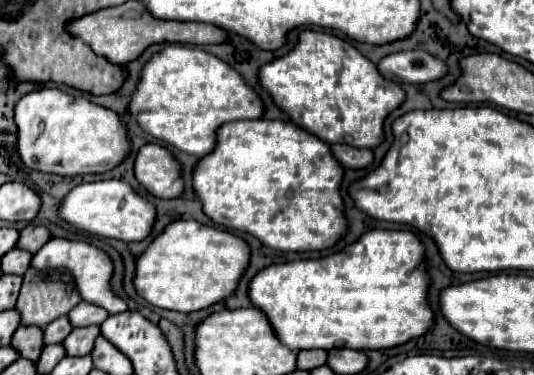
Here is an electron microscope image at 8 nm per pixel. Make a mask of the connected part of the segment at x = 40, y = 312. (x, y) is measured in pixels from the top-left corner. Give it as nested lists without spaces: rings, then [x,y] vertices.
[[[28,269],[24,275],[24,283],[20,289],[20,297],[16,303],[16,311],[20,313],[20,325],[38,325],[44,329],[50,321],[66,315],[74,305],[78,305],[82,299],[76,293],[72,279],[66,273],[36,273],[34,269]]]

